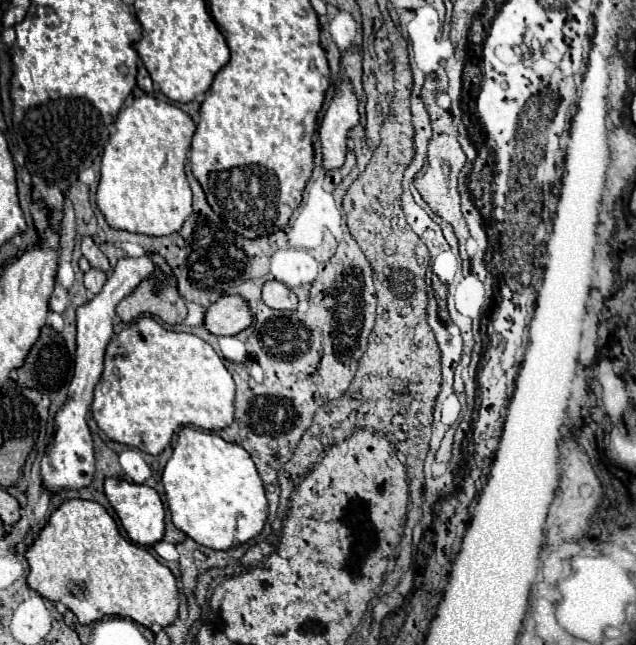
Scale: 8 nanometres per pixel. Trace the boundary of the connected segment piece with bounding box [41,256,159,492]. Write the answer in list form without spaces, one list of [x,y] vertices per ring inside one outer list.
[[[151,256],[139,258],[121,258],[113,268],[111,276],[107,278],[105,286],[93,300],[85,302],[77,308],[77,356],[75,356],[75,376],[69,384],[69,398],[67,404],[55,416],[55,436],[53,442],[47,446],[47,452],[41,460],[41,476],[43,486],[51,492],[63,488],[83,488],[89,486],[95,472],[95,458],[93,458],[93,440],[87,428],[87,412],[93,402],[93,390],[101,380],[103,372],[103,356],[105,348],[113,336],[113,320],[115,320],[115,306],[129,296],[143,280],[147,280],[159,266],[151,260]]]

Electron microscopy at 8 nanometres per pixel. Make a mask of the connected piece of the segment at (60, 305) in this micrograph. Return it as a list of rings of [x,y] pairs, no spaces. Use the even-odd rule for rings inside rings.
[[[55,282],[55,290],[53,290],[51,298],[49,298],[49,308],[51,308],[53,312],[63,314],[67,306],[69,306],[69,296],[67,296],[67,290],[65,290],[59,282]]]

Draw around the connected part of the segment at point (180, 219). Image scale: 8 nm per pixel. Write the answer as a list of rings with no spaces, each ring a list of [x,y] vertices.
[[[153,96],[135,98],[135,102],[123,108],[115,120],[117,132],[109,138],[101,158],[101,178],[95,194],[97,208],[103,212],[107,224],[115,230],[147,236],[171,236],[179,232],[191,210],[191,188],[185,176],[185,160],[195,132],[193,120],[177,106],[157,100]]]

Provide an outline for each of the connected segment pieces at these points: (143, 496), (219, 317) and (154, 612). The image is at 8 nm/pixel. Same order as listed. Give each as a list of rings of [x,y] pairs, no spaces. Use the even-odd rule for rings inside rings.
[[[107,478],[105,480],[105,496],[107,496],[109,504],[113,506],[115,514],[119,516],[127,536],[135,544],[151,546],[151,544],[155,544],[163,538],[165,508],[163,508],[163,502],[161,502],[159,494],[153,488],[149,488],[145,484],[131,484],[131,482],[125,482],[123,478]]]
[[[221,296],[207,308],[203,324],[215,336],[235,336],[251,324],[251,312],[241,296]]]
[[[79,498],[61,502],[61,506],[51,512],[45,528],[25,550],[25,560],[29,564],[27,586],[51,602],[63,602],[79,618],[79,624],[91,624],[103,616],[123,616],[135,620],[141,626],[151,626],[153,622],[159,626],[169,626],[179,612],[179,590],[171,570],[157,562],[155,556],[147,550],[127,542],[119,534],[115,520],[97,502]],[[69,584],[79,586],[83,594],[73,596],[69,592]]]

